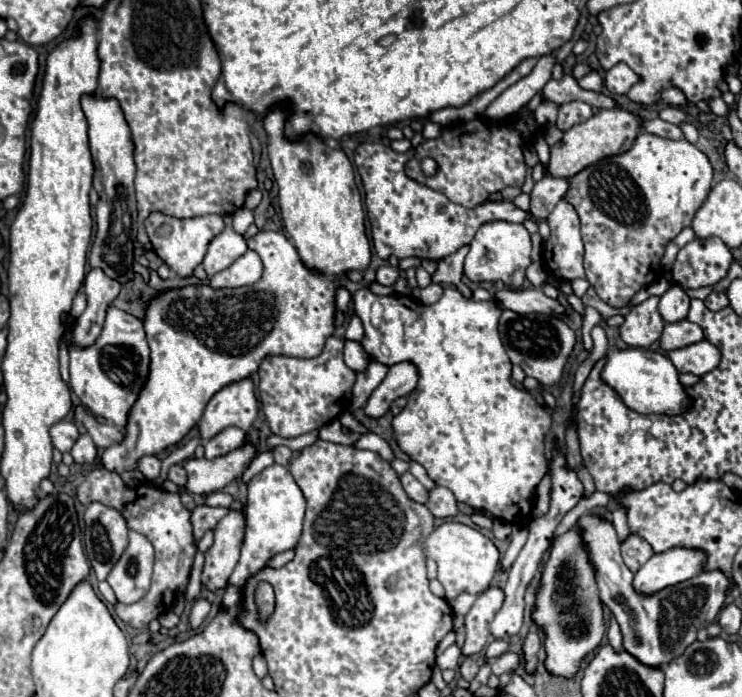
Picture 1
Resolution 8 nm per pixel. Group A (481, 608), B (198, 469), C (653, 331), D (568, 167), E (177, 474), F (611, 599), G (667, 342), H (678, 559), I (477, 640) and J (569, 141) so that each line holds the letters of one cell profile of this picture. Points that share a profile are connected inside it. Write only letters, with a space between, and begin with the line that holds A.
A I
B
C
D J
E
F
G
H

